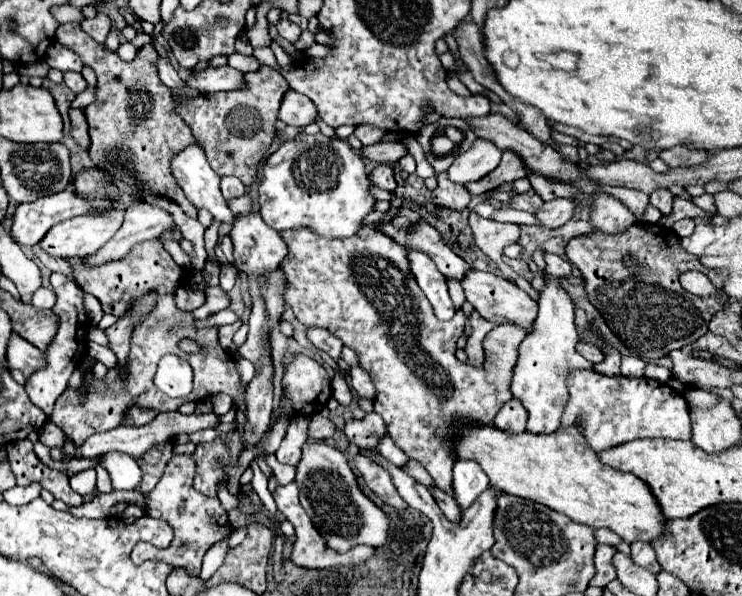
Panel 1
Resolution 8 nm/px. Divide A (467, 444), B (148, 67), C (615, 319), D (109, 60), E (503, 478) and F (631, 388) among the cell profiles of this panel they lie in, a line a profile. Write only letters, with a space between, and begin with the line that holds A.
A E
B D
C
F

